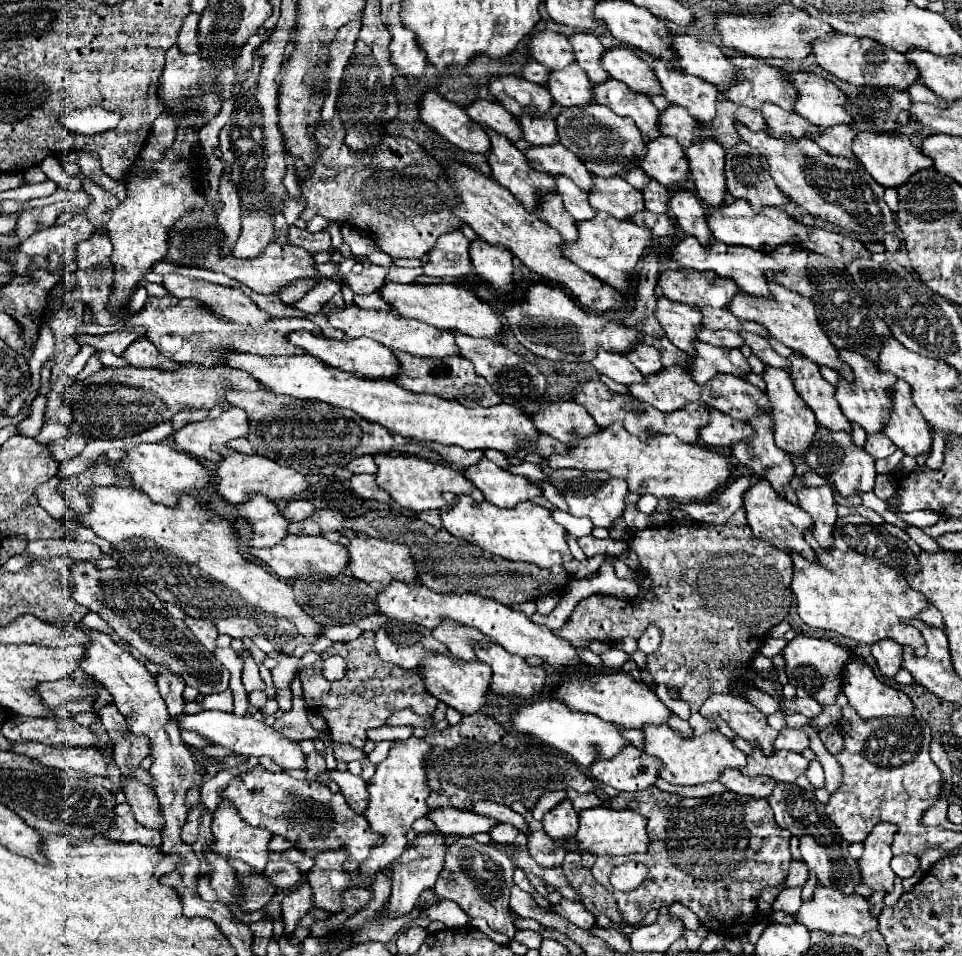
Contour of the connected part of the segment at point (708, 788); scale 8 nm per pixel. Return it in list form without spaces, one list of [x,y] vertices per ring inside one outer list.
[[[659,779],[657,787],[663,789],[663,791],[669,791],[669,793],[677,793],[681,797],[711,797],[711,795],[719,795],[719,793],[727,791],[719,781],[701,783],[701,785],[695,785],[695,787],[679,787],[679,785],[671,785],[671,783],[665,783],[663,779]]]

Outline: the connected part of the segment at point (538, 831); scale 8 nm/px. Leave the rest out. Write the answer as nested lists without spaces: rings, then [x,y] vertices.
[[[513,803],[513,809],[517,811],[517,813],[521,813],[523,817],[525,817],[525,821],[527,821],[527,825],[533,829],[533,833],[529,835],[529,839],[527,839],[527,849],[529,849],[529,853],[531,853],[531,857],[541,865],[541,867],[553,867],[553,865],[561,865],[561,861],[565,859],[565,855],[567,855],[567,851],[565,849],[557,849],[557,845],[553,843],[553,839],[543,831],[543,827],[541,827],[541,823],[539,821],[535,821],[533,819],[533,815],[525,809],[525,807],[521,807],[519,803]]]

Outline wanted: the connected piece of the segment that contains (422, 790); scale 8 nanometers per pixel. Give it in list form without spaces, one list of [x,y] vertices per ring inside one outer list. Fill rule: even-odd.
[[[411,735],[409,739],[391,741],[387,759],[377,765],[373,779],[367,783],[371,801],[365,811],[365,819],[369,821],[373,831],[377,831],[385,837],[385,843],[375,847],[375,851],[371,851],[371,857],[367,859],[367,863],[361,863],[361,879],[379,873],[381,869],[389,867],[395,859],[399,859],[399,855],[405,851],[407,833],[411,829],[411,823],[429,813],[427,797],[429,797],[431,789],[427,785],[425,757],[429,755],[431,749],[433,749],[431,743],[425,743],[425,739],[419,739],[415,735]]]

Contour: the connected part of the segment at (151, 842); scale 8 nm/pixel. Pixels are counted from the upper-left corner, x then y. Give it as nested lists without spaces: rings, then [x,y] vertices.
[[[127,803],[115,807],[115,827],[111,829],[111,839],[117,843],[143,843],[147,847],[159,847],[163,843],[159,831],[145,829],[135,821]]]

